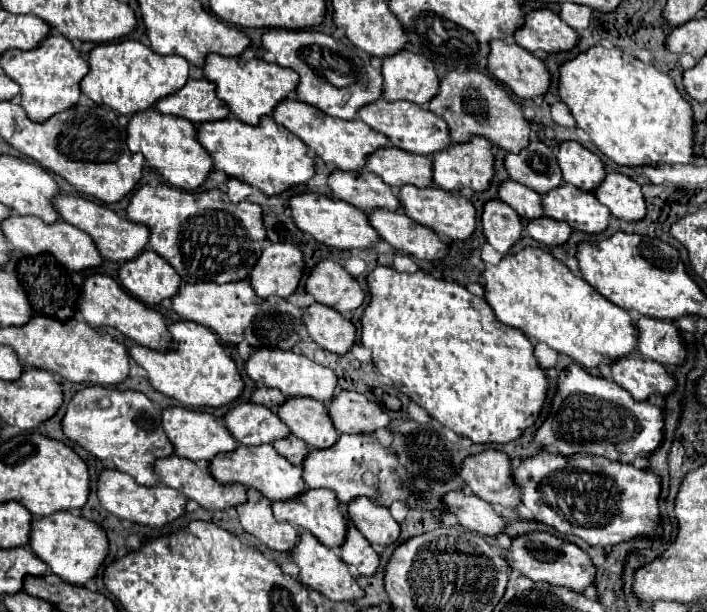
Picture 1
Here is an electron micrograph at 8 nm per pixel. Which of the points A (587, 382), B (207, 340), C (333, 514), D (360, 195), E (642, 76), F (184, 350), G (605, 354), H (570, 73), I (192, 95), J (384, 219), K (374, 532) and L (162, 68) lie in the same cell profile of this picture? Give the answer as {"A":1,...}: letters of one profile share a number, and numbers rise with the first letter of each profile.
{"A":1,"B":2,"C":3,"D":4,"E":5,"F":2,"G":6,"H":5,"I":7,"J":8,"K":9,"L":10}

